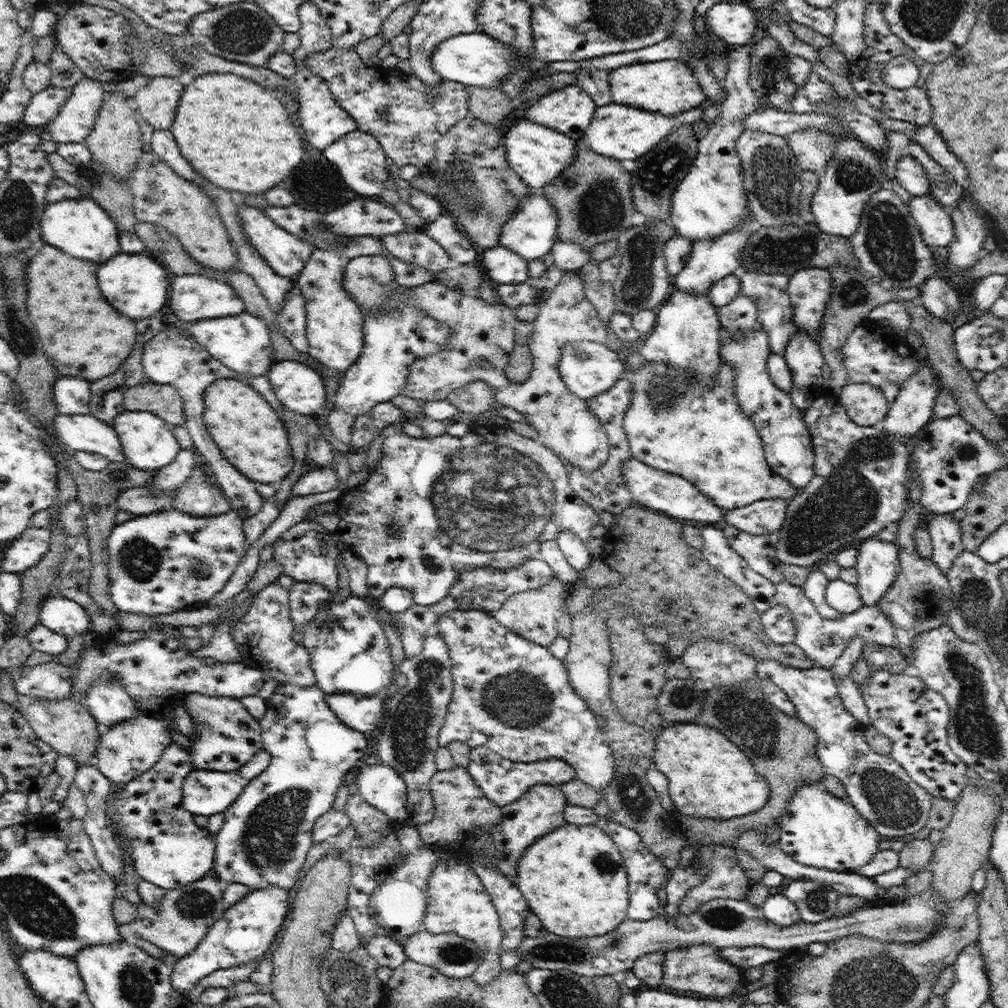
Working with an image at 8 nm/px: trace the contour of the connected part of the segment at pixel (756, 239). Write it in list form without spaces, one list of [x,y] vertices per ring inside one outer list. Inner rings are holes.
[[[798,222],[789,227],[757,227],[742,249],[741,269],[750,272],[778,273],[794,276],[799,270],[807,268],[829,268],[846,264],[859,269],[859,261],[853,257],[850,239],[846,236],[822,232],[814,223]]]

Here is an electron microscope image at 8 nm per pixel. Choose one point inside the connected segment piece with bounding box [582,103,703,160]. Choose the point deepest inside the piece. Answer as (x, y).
(617, 131)

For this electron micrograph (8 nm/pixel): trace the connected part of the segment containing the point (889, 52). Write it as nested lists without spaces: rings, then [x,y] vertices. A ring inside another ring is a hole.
[[[870,3],[866,7],[863,39],[865,42],[864,50],[858,61],[849,66],[851,75],[848,76],[853,90],[858,92],[862,99],[870,103],[884,118],[894,118],[894,120],[905,120],[916,125],[928,124],[932,120],[932,106],[926,96],[926,79],[932,72],[932,64],[920,58],[899,36],[892,34],[888,28],[887,20],[883,15],[883,6],[878,3]],[[895,56],[907,56],[915,62],[919,68],[919,79],[908,88],[897,89],[885,85],[877,71],[883,65],[890,62]]]

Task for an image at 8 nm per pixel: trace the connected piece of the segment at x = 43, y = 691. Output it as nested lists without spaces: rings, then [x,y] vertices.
[[[58,661],[24,667],[15,689],[20,695],[32,695],[41,699],[64,700],[71,696],[73,679],[70,668]]]

